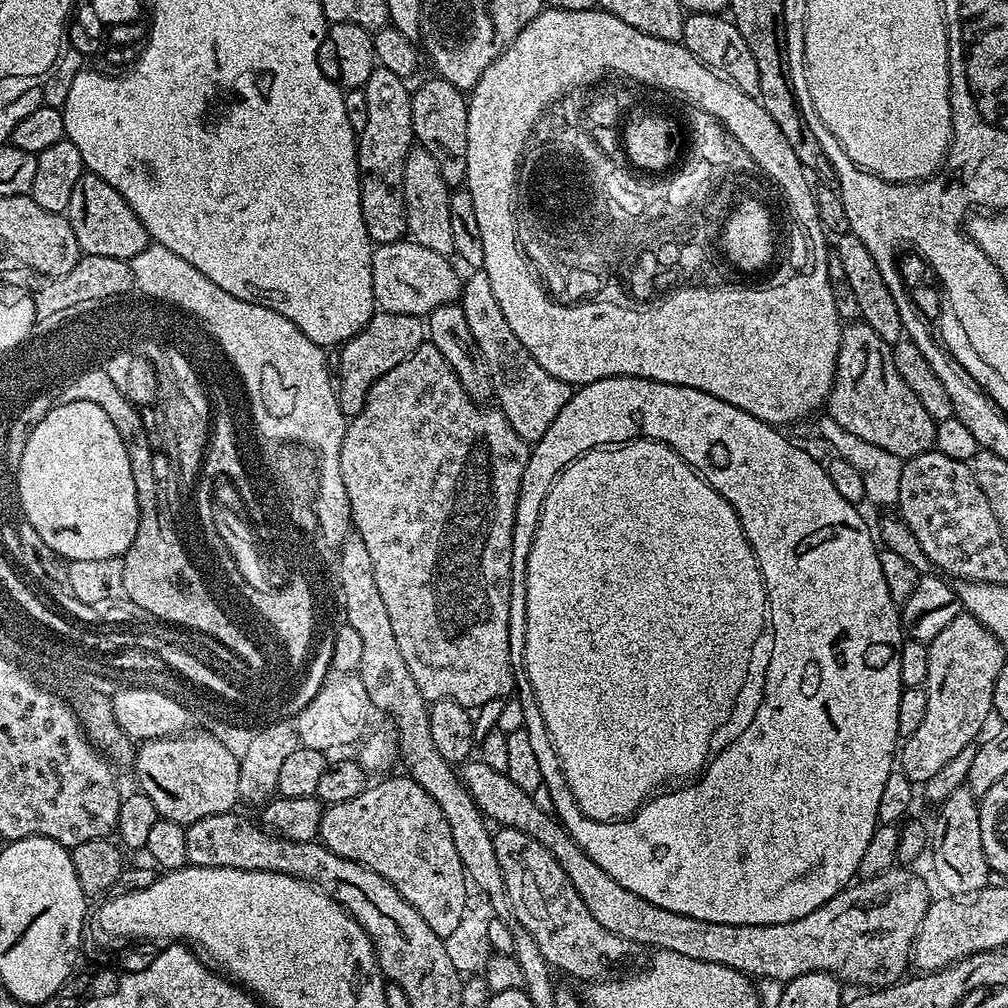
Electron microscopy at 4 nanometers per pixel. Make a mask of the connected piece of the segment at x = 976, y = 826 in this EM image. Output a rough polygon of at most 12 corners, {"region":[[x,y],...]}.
{"region":[[965,786],[939,808],[932,872],[947,895],[989,887],[978,798]]}

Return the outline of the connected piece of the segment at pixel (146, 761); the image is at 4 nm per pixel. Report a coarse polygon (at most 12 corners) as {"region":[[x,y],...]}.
{"region":[[210,732],[143,741],[139,791],[182,825],[233,811],[239,762]]}

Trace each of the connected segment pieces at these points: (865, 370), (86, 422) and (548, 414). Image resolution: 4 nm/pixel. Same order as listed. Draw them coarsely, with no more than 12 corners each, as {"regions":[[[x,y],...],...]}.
{"regions":[[[843,325],[826,416],[903,461],[937,421],[890,345]],[[102,406],[50,409],[22,450],[27,527],[57,557],[123,557],[140,517]],[[472,270],[458,303],[495,403],[534,445],[573,385],[518,342],[490,278]]]}

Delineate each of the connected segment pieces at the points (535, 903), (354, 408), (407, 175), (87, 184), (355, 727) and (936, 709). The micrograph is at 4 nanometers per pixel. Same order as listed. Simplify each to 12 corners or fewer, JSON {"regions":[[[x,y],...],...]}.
{"regions":[[[492,841],[511,915],[557,973],[596,982],[628,941],[586,910],[546,846]],[[377,311],[339,349],[345,417],[426,340],[419,316]],[[425,148],[402,169],[410,239],[451,257],[450,186]],[[85,171],[66,215],[83,255],[130,262],[149,246],[138,214]],[[357,674],[323,682],[296,716],[303,747],[363,737],[372,707]],[[954,618],[927,641],[926,714],[898,748],[922,786],[981,735],[1006,650]]]}

